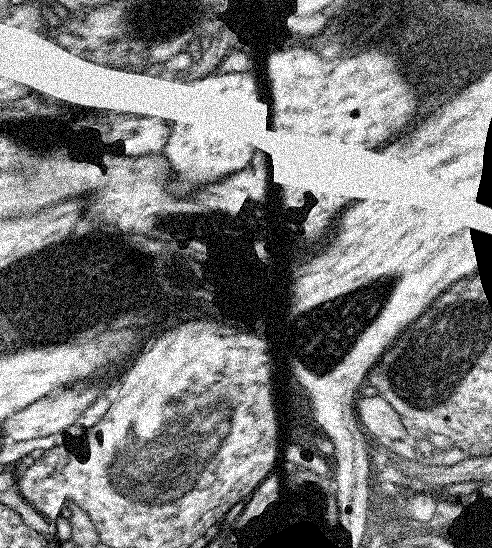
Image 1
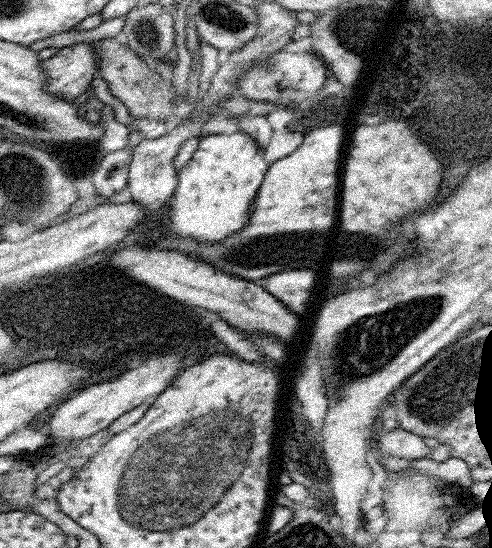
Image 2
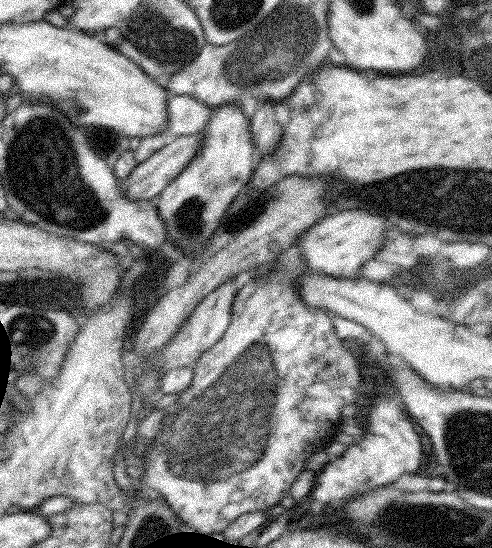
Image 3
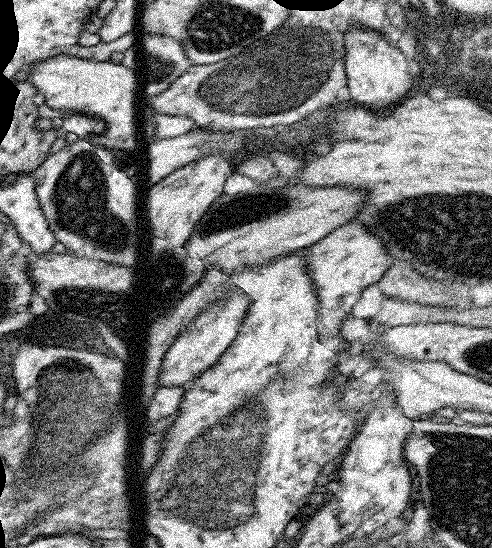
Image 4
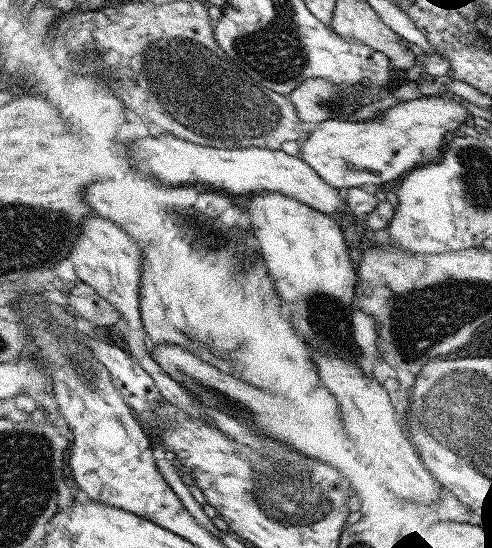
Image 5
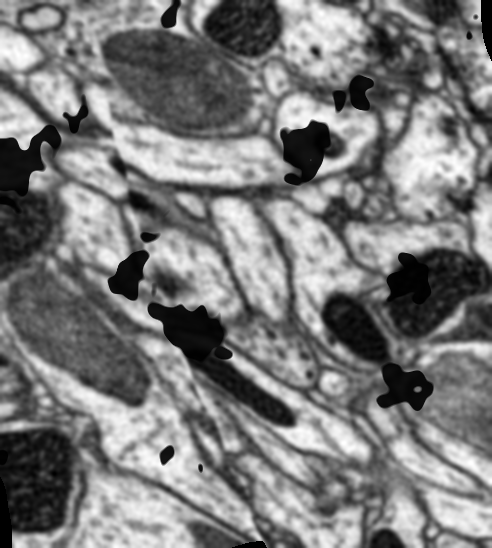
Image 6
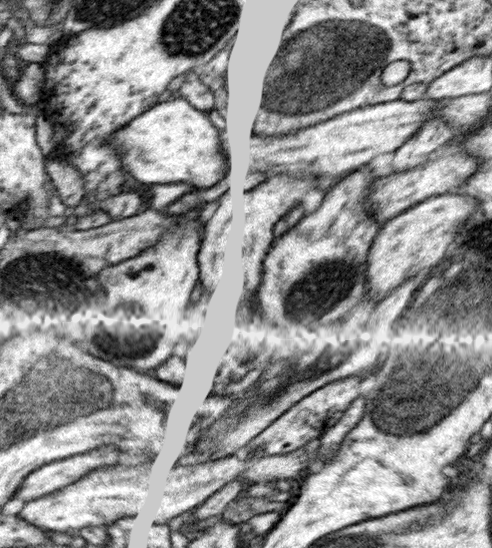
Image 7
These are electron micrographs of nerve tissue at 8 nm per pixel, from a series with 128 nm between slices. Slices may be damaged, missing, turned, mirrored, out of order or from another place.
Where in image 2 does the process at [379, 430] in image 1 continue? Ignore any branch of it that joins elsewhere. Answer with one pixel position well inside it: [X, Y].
[397, 443]

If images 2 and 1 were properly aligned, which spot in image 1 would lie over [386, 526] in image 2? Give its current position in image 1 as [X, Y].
[385, 496]

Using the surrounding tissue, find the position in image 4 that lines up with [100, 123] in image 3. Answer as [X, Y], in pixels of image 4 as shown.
[113, 141]

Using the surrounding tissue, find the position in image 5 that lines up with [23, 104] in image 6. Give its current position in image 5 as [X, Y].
[39, 121]

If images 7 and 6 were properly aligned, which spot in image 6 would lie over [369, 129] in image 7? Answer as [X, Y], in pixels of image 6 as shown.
[124, 134]

